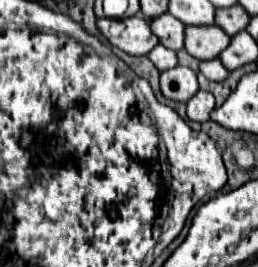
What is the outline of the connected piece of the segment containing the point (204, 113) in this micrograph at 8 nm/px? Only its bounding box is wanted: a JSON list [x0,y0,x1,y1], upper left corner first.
[188,92,216,122]

